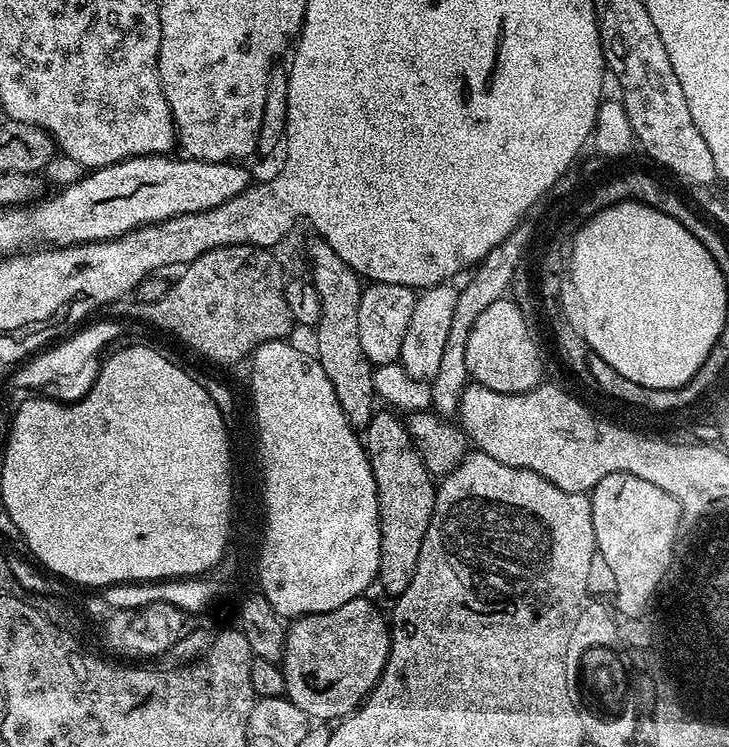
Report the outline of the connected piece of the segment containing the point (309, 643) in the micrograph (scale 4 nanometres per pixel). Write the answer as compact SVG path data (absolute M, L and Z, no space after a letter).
M342 606L333 612L295 617L287 625L284 643L282 667L286 678L284 687L286 697L313 721L339 722L344 717L351 716L376 687L380 675L384 672L391 649L390 624L383 611L362 612L362 610L348 610L346 606Z

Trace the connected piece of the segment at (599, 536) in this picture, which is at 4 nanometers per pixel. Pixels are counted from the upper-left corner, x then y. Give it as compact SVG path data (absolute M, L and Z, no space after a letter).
M625 472L602 478L592 489L590 499L596 550L616 587L615 607L621 617L632 618L635 611L644 608L646 593L652 592L652 584L660 580L660 572L668 564L668 544L672 544L672 528L676 528L676 504L659 492L658 486Z

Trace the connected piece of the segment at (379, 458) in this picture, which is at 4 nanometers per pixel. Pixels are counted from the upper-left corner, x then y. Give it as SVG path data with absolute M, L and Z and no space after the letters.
M377 411L368 426L363 429L362 443L378 490L378 588L389 598L395 598L403 594L406 586L410 586L410 578L414 578L414 570L418 570L418 553L422 550L422 538L426 538L426 530L434 514L437 485L432 473L424 464L424 457L416 449L416 443L410 438L407 423L395 411L384 411L388 412Z

